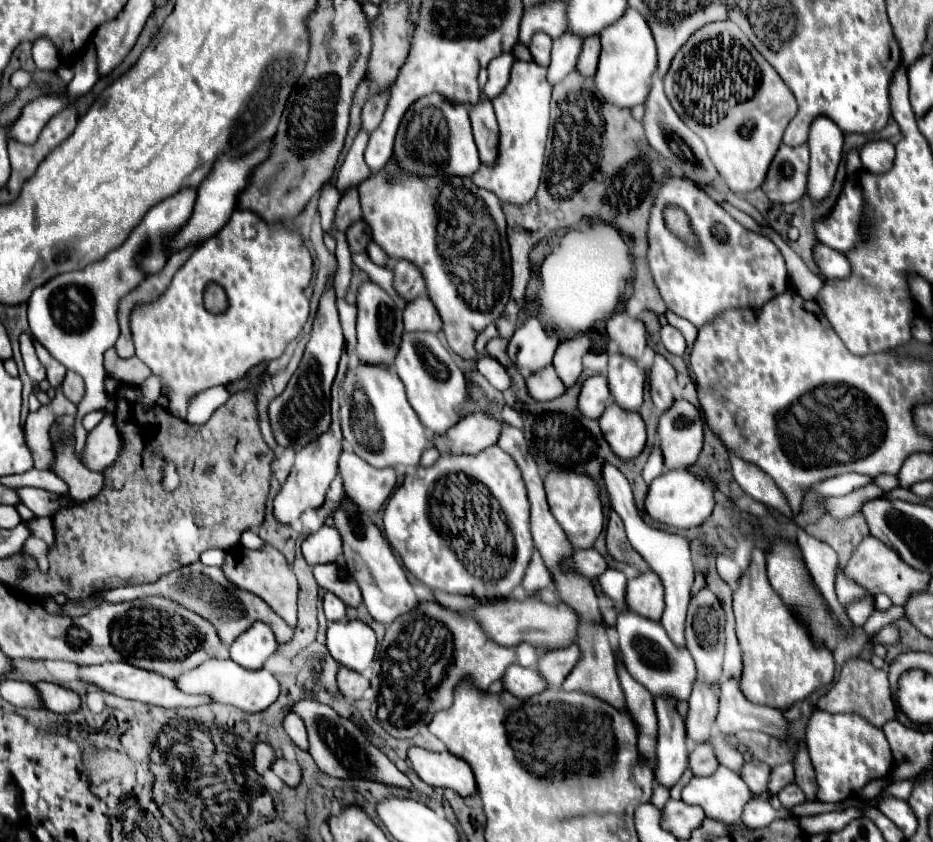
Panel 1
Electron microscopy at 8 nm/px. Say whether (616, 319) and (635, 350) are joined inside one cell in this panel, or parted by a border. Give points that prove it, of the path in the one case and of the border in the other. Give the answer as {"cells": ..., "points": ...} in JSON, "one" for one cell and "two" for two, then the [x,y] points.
{"cells":"one","points":[[620,335]]}

